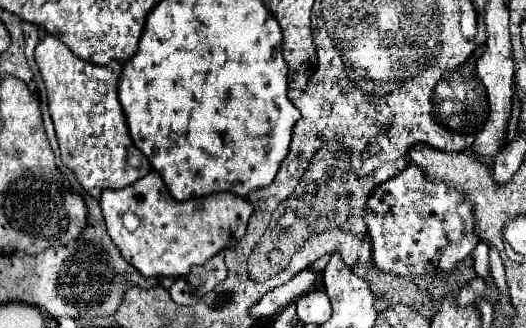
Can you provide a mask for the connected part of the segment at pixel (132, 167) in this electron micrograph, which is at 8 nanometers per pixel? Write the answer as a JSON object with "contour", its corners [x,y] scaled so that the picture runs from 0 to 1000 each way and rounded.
{"contour":[[[87,107],[68,143],[68,198],[84,241],[103,369],[114,485],[144,534],[148,558],[167,595],[190,607],[194,576],[232,576],[285,527],[285,497],[255,448],[232,326],[224,314],[224,235],[232,198],[171,198],[148,180],[118,125]]]}

